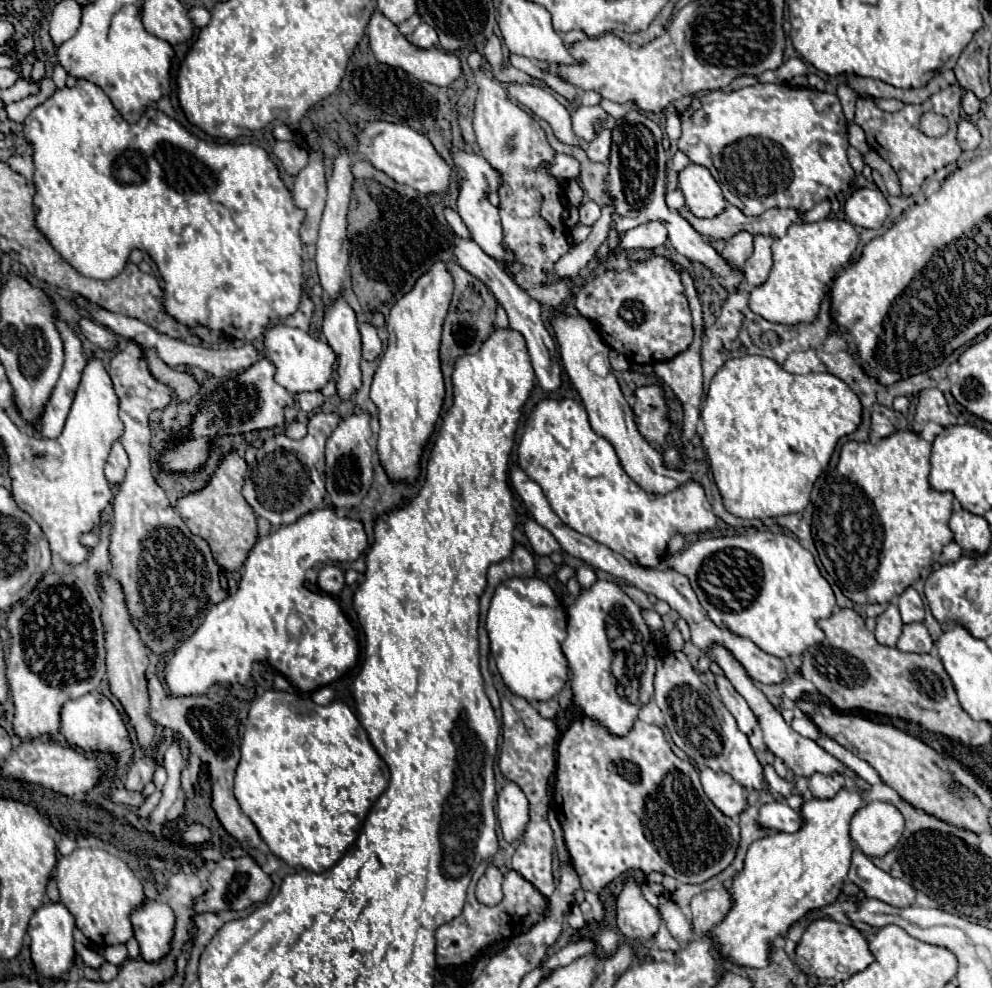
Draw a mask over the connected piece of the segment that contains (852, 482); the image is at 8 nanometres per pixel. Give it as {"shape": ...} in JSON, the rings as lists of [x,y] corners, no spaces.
{"shape":[[[897,431],[891,437],[881,439],[879,443],[857,443],[857,441],[847,441],[841,449],[841,457],[839,463],[835,467],[835,471],[827,477],[819,499],[815,501],[815,511],[813,511],[813,541],[819,553],[819,559],[825,567],[825,571],[831,575],[831,579],[839,585],[839,589],[843,591],[843,595],[847,599],[851,599],[853,603],[889,603],[891,599],[899,597],[907,587],[913,585],[913,579],[917,581],[921,577],[921,571],[925,567],[931,567],[935,561],[939,561],[941,557],[941,549],[953,541],[953,533],[949,529],[949,517],[951,517],[951,507],[953,507],[953,495],[949,493],[939,493],[933,491],[927,475],[929,475],[929,455],[931,455],[931,443],[927,443],[925,439],[921,439],[917,433],[913,431]]]}

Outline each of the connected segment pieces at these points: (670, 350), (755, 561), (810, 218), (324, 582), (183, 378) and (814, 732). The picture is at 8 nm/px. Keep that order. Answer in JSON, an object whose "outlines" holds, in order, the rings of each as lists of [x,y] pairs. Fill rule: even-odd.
{"outlines":[[[[653,255],[625,271],[607,269],[579,289],[575,307],[595,323],[601,339],[629,361],[655,365],[673,359],[693,341],[691,309],[681,283],[681,271],[685,269],[675,269],[675,261],[665,255]]],[[[755,531],[747,535],[699,539],[683,553],[667,555],[657,565],[657,569],[661,571],[669,571],[669,567],[689,577],[691,587],[699,597],[699,603],[713,623],[717,623],[719,627],[729,627],[733,633],[751,639],[759,649],[769,655],[801,655],[807,647],[811,647],[813,643],[821,643],[821,639],[825,637],[823,631],[817,627],[817,619],[831,615],[835,607],[835,595],[831,591],[831,585],[821,577],[813,555],[789,535]]],[[[824,200],[815,205],[811,210],[802,213],[803,223],[813,223],[824,219],[831,211],[831,201]]],[[[325,565],[319,571],[319,587],[329,593],[329,595],[337,595],[341,593],[341,589],[345,587],[345,575],[337,565]]],[[[147,349],[147,351],[145,351],[145,357],[147,357],[149,371],[153,373],[153,377],[155,377],[157,381],[173,387],[181,401],[197,395],[199,383],[195,381],[193,375],[189,375],[189,373],[185,373],[185,371],[177,371],[175,367],[169,367],[167,363],[163,363],[163,361],[159,359],[159,355],[157,355],[155,349]]],[[[793,719],[791,721],[791,727],[793,727],[793,731],[797,731],[799,735],[803,735],[803,737],[809,737],[809,739],[817,739],[817,737],[821,737],[821,733],[819,733],[819,729],[809,721],[809,719]]]]}

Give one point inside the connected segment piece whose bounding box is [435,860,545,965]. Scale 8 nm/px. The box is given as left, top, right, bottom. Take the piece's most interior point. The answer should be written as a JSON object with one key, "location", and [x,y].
{"location":[457,941]}

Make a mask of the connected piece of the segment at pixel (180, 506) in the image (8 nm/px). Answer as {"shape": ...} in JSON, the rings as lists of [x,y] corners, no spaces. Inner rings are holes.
{"shape":[[[237,453],[227,455],[221,461],[211,483],[203,491],[179,499],[175,507],[177,513],[183,517],[183,521],[187,523],[187,527],[209,543],[217,565],[223,567],[225,571],[241,569],[241,565],[247,561],[247,555],[253,549],[257,535],[259,535],[257,515],[241,493],[243,483],[245,483],[245,471],[247,471],[245,459],[241,459]]]}

